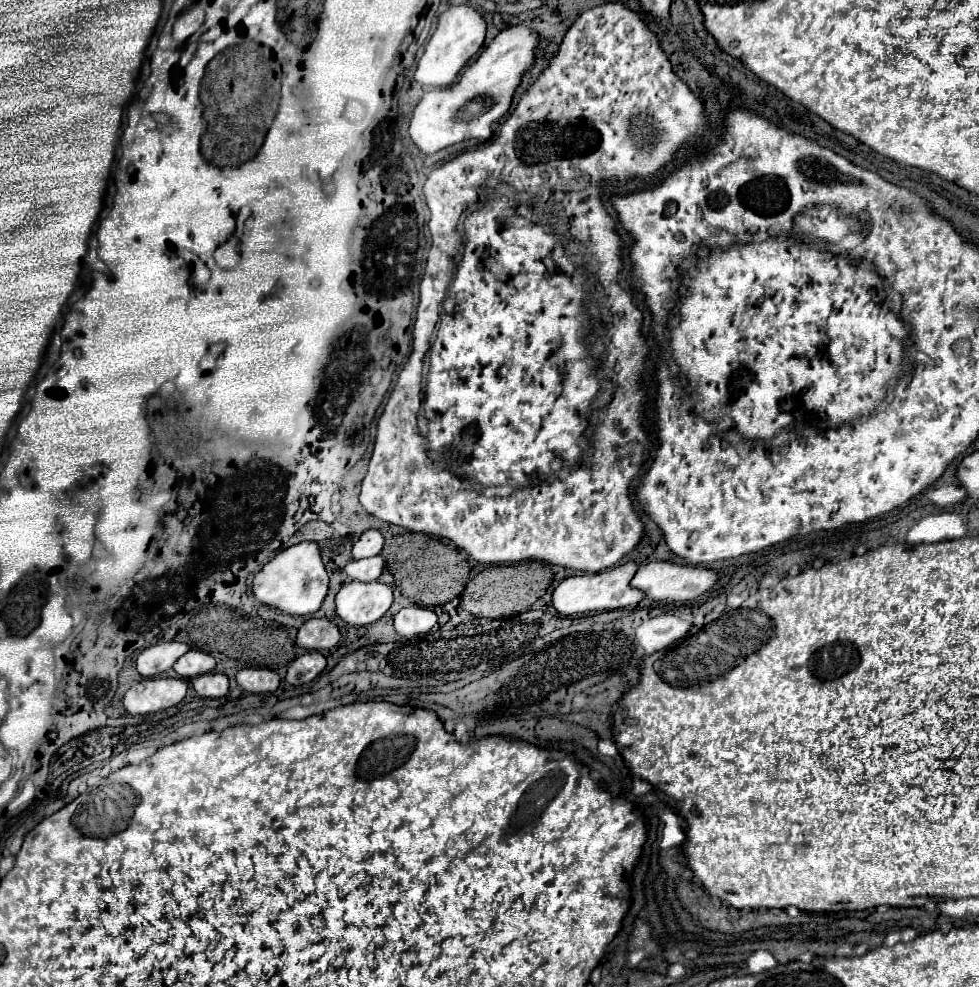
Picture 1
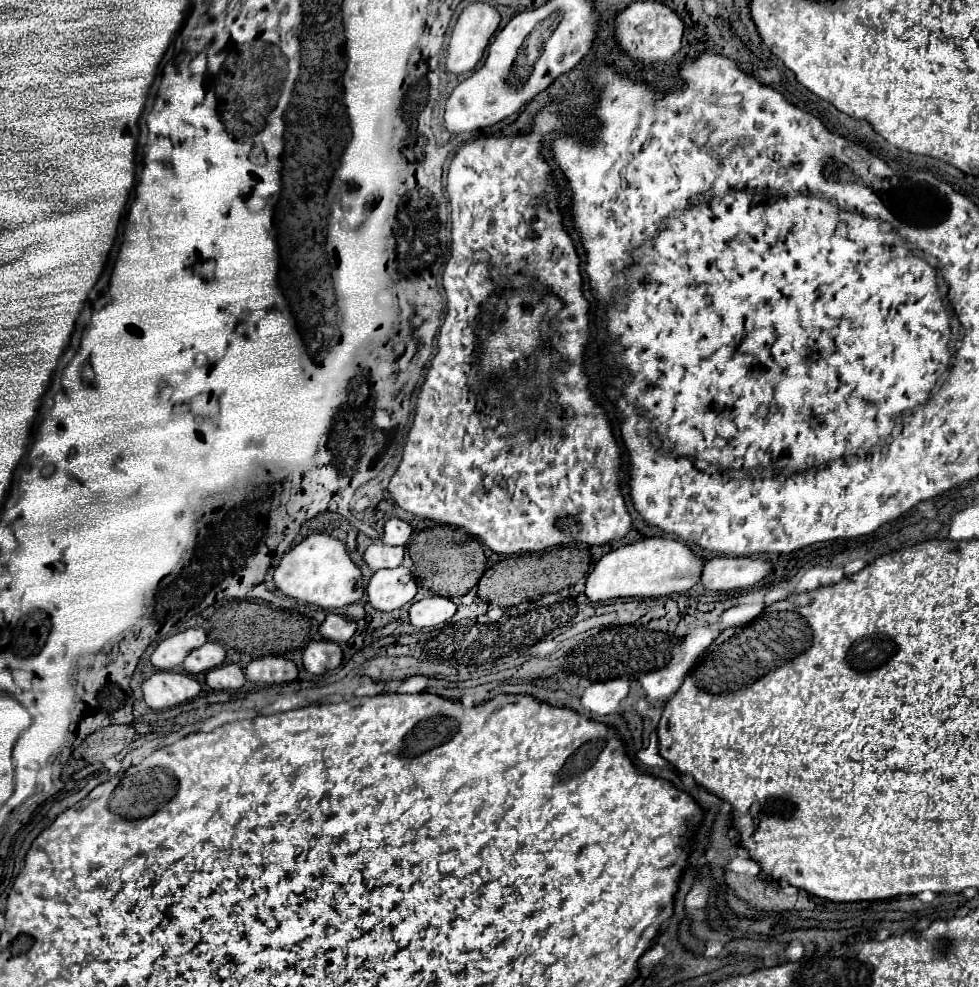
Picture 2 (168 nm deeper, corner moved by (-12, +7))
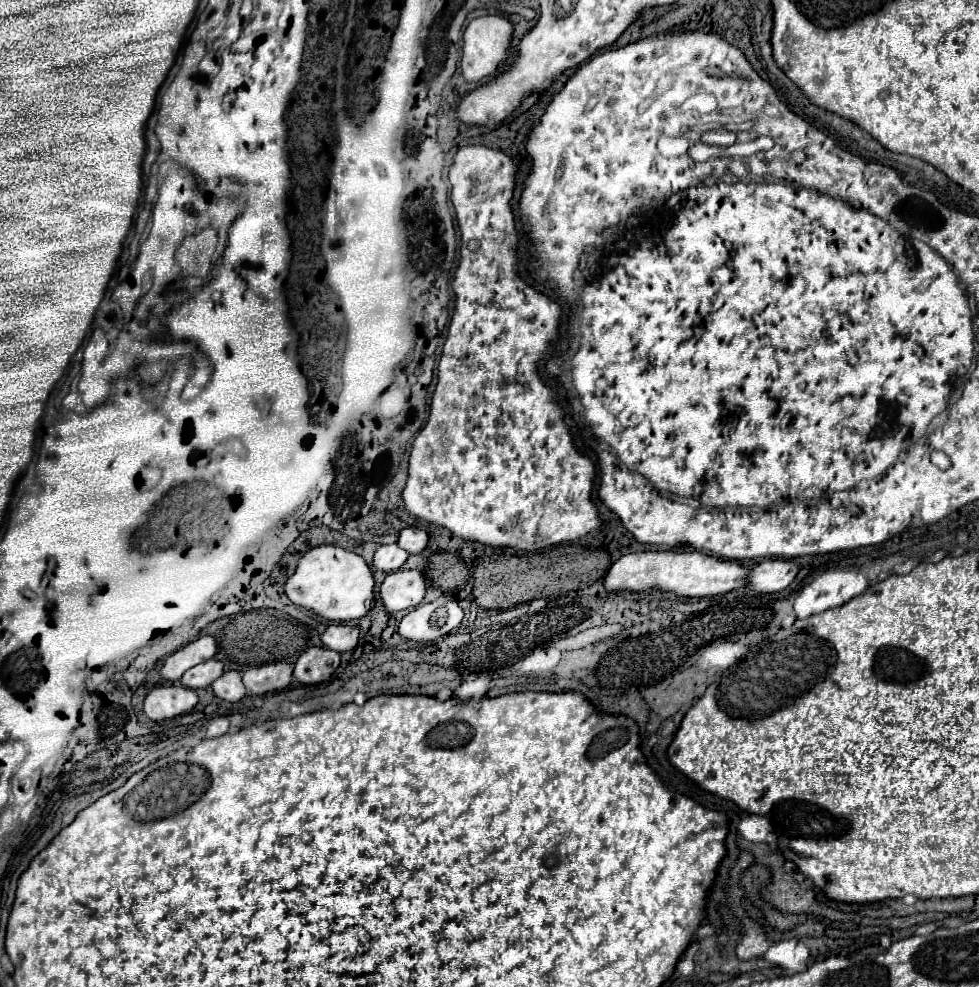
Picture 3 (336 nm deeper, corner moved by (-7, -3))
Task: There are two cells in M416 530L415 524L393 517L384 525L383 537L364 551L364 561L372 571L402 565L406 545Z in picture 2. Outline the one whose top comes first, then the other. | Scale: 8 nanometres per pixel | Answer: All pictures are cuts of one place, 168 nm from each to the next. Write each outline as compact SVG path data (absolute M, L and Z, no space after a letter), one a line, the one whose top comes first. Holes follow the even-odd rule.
M393 517L385 523L383 537L380 538L380 541L388 546L407 545L415 530L415 524Z
M376 540L364 551L364 561L372 571L385 568L396 568L402 565L405 555L406 545L388 546L383 541Z

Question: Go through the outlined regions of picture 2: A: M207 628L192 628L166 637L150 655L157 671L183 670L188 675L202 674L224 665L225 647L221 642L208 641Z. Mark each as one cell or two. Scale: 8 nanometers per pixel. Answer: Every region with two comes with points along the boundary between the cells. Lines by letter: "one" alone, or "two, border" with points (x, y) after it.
A: two, border (208, 641), (193, 649), (182, 661), (181, 668)

